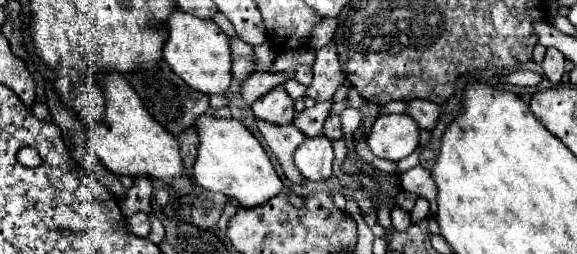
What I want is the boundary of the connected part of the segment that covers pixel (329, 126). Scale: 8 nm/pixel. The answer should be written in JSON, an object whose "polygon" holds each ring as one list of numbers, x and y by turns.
{"polygon":[[330,114,324,122,324,136,330,140,342,140,344,132,342,132,342,124,340,124,340,116]]}

